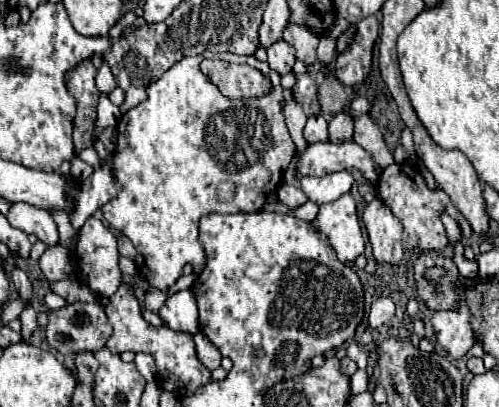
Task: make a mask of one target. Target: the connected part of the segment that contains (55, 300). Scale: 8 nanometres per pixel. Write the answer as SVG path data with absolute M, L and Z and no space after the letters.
M48 292L44 302L46 302L46 306L48 306L52 312L56 312L56 310L60 310L60 308L66 308L66 306L68 306L68 302L66 302L62 296L54 294L54 292Z

